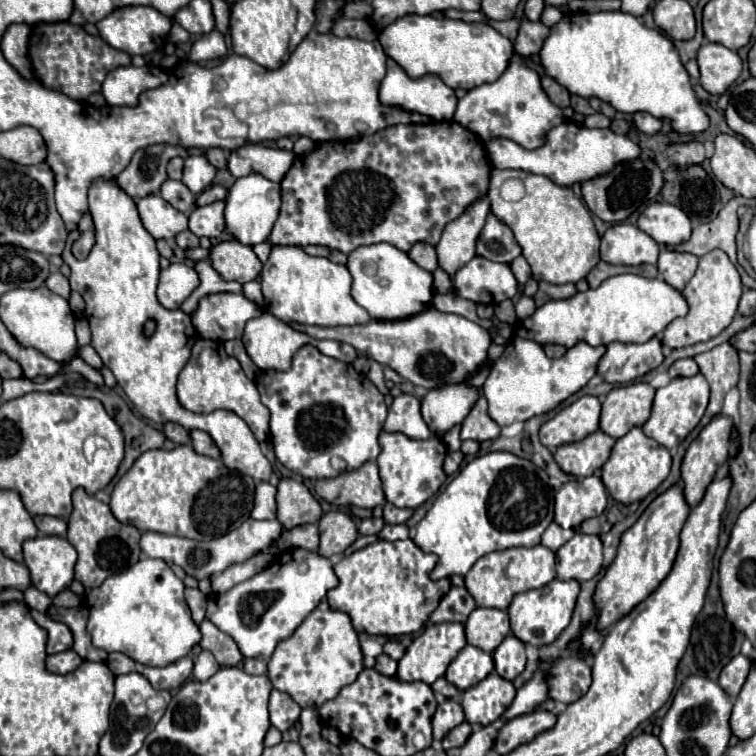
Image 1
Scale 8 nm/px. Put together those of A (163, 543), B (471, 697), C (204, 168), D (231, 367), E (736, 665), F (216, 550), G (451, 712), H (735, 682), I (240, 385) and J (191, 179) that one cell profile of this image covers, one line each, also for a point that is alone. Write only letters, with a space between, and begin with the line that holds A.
A F
B
C J
D I
E H
G

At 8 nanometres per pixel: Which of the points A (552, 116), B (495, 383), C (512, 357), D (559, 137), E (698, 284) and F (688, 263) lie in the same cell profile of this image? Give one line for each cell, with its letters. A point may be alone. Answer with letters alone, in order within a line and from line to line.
A
B C
D
E
F

